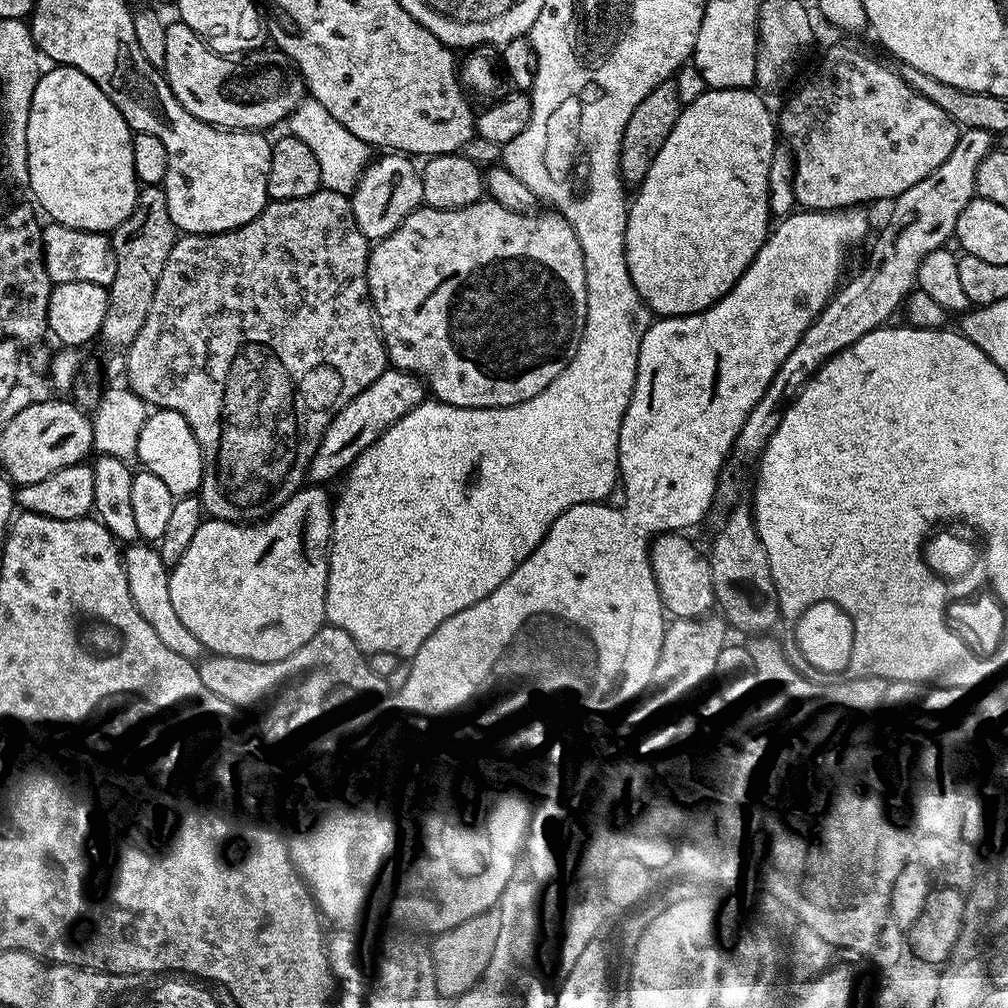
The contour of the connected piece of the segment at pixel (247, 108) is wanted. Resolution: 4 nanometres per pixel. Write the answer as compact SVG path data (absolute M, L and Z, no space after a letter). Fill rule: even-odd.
M179 22L168 24L166 30L166 62L162 69L164 79L168 81L170 90L194 118L215 128L233 130L269 130L276 123L287 121L288 115L306 98L304 79L300 71L293 66L287 54L279 50L257 50L241 55L239 58L224 55L209 48L208 44L190 30L190 26Z

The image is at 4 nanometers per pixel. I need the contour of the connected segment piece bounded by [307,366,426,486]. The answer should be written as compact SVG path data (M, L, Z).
M385 368L378 379L370 382L370 386L362 390L362 394L350 398L350 402L346 402L346 406L342 406L340 413L332 419L330 426L324 431L318 450L312 455L307 479L313 485L324 486L329 483L327 480L332 480L335 476L343 477L354 461L371 444L378 442L378 438L382 438L386 429L394 426L398 418L410 414L410 410L424 403L425 399L426 385L419 376L411 376L401 368Z

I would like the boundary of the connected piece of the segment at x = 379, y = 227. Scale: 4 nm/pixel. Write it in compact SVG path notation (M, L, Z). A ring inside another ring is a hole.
M391 150L371 161L360 180L356 183L355 190L350 194L352 209L354 210L354 222L358 222L358 230L370 242L385 240L415 208L424 204L422 198L422 182L420 181L420 168L417 167L407 155Z

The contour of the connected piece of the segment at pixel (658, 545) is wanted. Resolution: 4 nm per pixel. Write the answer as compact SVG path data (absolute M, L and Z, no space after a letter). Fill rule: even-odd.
M665 532L652 541L652 573L658 586L665 613L678 620L699 620L713 611L716 604L712 561L704 556L680 532Z

